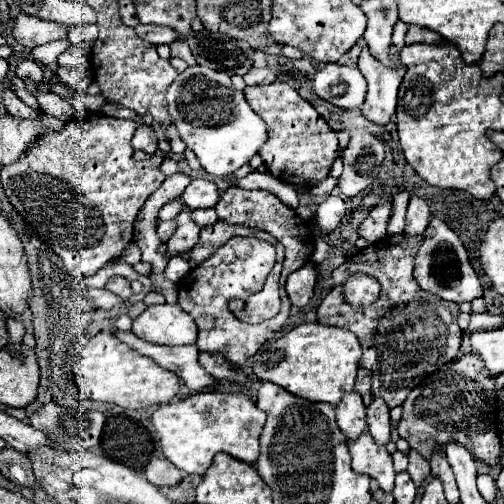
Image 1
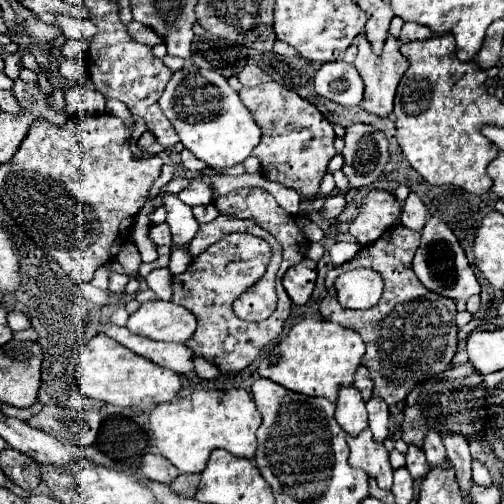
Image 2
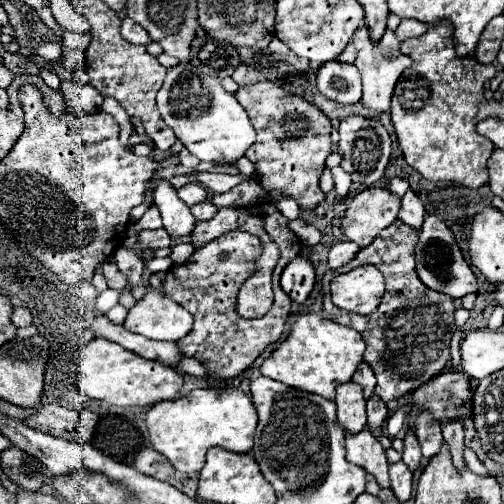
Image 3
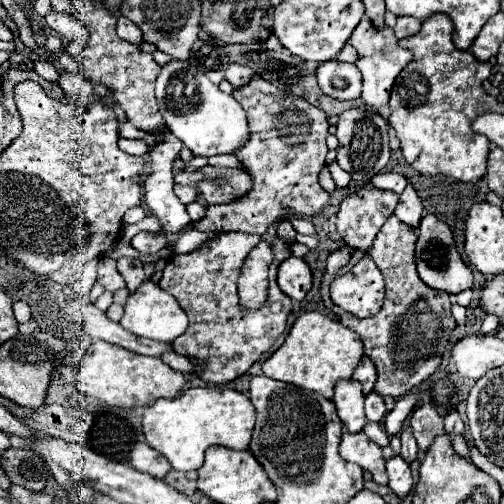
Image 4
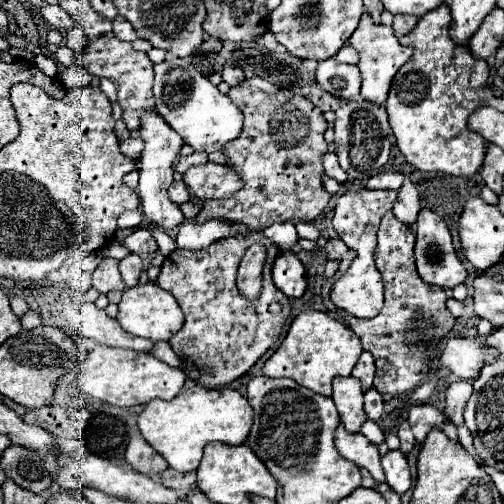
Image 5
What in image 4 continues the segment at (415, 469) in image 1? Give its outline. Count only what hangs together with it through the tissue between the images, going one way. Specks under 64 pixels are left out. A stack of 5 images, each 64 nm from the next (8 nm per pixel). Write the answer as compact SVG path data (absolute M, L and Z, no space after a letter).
M406 424L400 432L400 440L402 440L402 452L400 456L406 460L406 462L412 462L418 454L418 446L416 446L416 440L412 436L412 428Z

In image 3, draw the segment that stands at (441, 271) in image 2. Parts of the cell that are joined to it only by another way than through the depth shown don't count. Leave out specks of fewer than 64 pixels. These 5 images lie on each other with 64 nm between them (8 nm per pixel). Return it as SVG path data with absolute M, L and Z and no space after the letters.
M428 214L424 218L424 224L420 228L420 240L416 244L416 272L420 276L420 280L436 290L436 292L444 292L452 298L462 298L470 292L478 290L478 282L474 272L470 270L470 266L466 264L454 234L450 232L450 228L434 214Z

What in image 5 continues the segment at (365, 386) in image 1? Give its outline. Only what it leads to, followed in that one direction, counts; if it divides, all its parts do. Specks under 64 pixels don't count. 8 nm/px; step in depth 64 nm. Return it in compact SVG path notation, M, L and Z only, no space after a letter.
M362 352L352 374L362 380L362 390L366 392L372 386L372 380L374 380L374 358L368 352Z

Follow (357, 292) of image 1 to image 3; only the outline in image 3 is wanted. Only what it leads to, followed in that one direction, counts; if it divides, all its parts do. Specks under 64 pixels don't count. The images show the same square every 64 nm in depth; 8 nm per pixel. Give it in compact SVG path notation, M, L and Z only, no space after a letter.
M358 266L346 274L334 276L330 284L332 302L354 314L374 314L384 296L384 278L382 272L372 266Z

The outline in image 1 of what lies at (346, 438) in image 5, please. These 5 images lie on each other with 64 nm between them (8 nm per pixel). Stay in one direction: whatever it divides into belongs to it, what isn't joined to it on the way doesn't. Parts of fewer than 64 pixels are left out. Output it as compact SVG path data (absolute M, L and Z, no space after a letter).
M368 432L356 440L348 440L346 444L352 456L352 470L378 480L384 492L392 492L396 472L388 450L384 446L378 446Z

